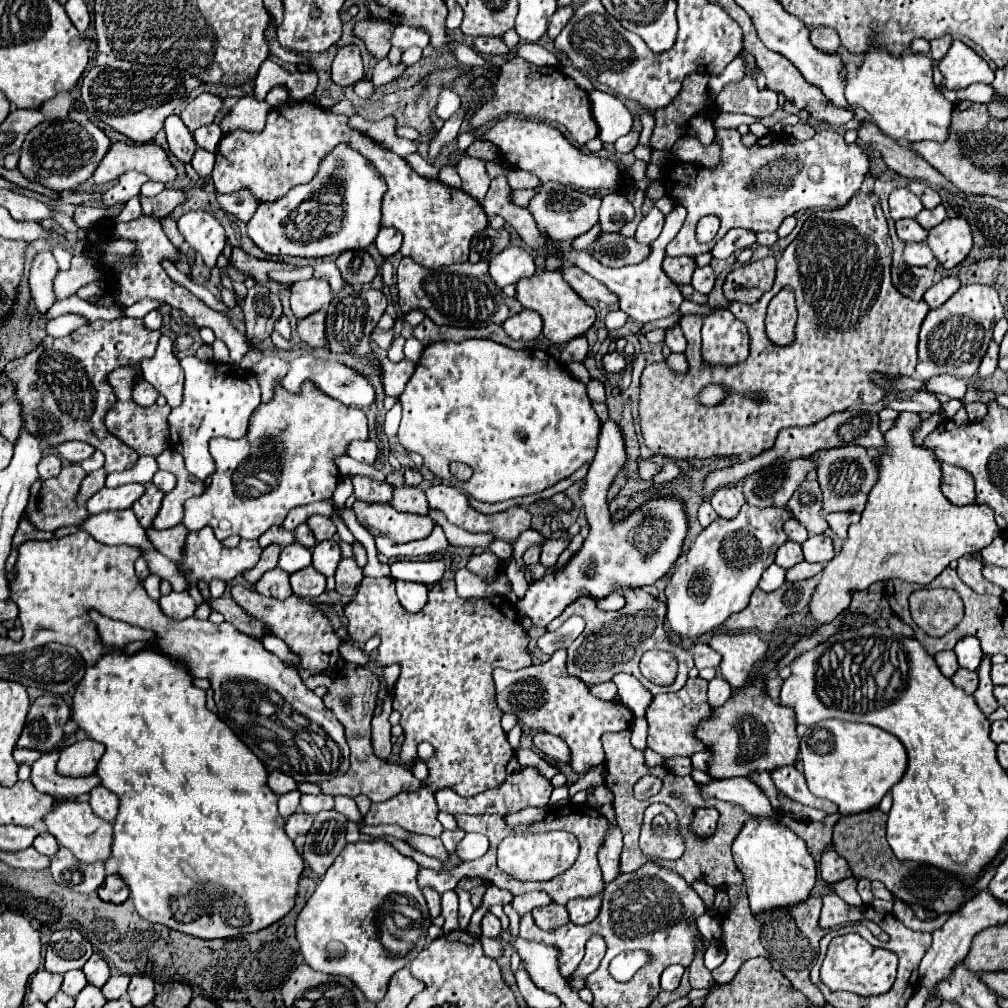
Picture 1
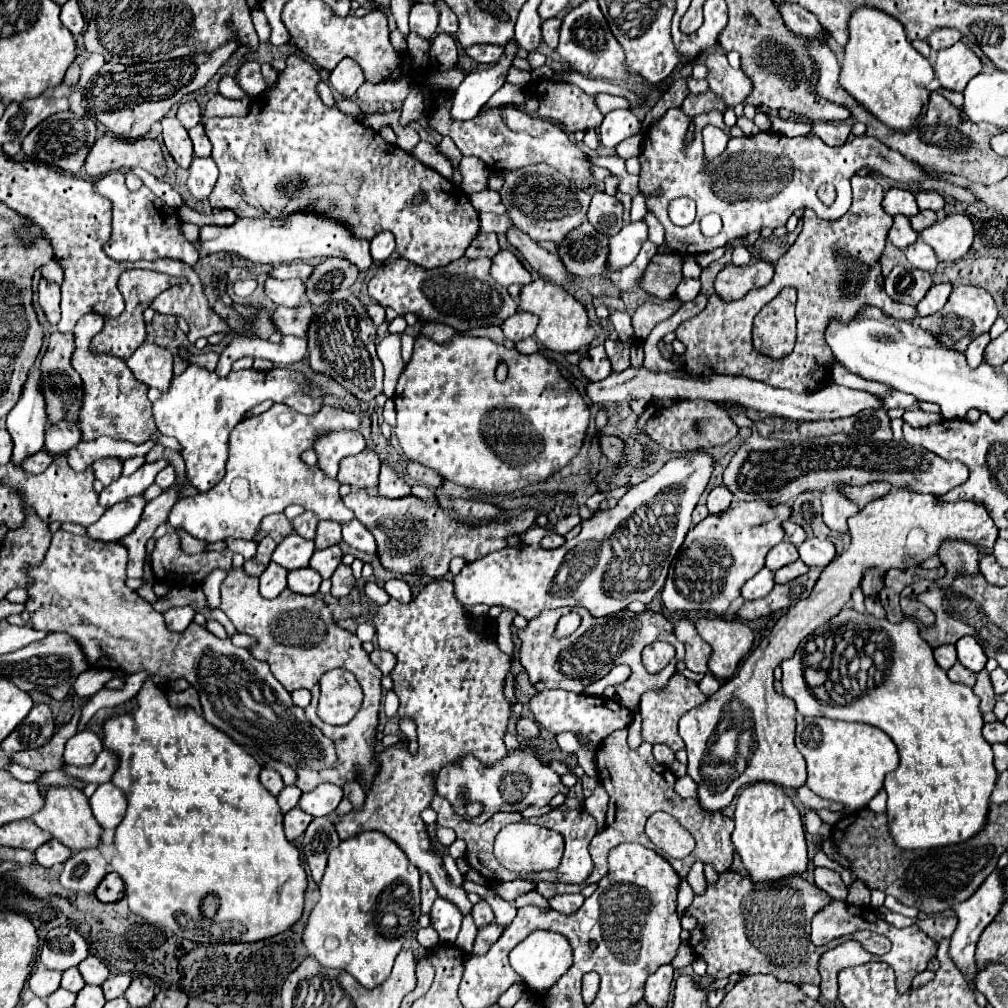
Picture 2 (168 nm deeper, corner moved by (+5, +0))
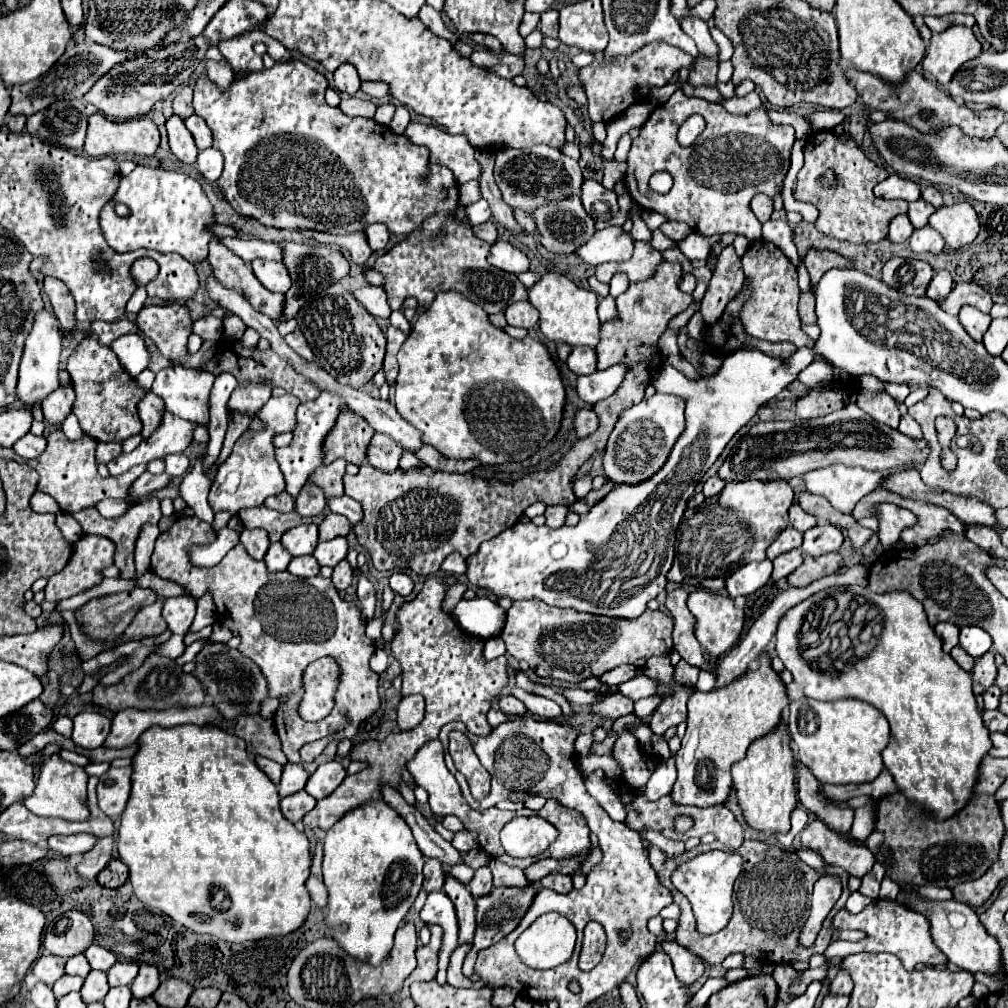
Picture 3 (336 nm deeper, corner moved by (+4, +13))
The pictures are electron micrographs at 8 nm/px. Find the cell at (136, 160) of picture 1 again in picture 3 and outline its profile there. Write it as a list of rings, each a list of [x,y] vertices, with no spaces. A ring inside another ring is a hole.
[[[102,114],[88,118],[88,134],[84,152],[88,156],[108,156],[118,152],[134,152],[152,156],[160,144],[160,134],[148,116],[130,118],[124,122],[108,120]]]

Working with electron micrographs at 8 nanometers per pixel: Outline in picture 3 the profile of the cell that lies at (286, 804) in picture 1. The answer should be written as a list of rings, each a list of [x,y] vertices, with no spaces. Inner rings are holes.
[[[286,764],[284,766],[284,774],[282,774],[282,782],[280,782],[280,796],[284,798],[284,796],[290,796],[290,794],[294,794],[294,792],[298,792],[298,790],[302,790],[304,786],[306,786],[306,782],[308,782],[308,778],[310,778],[310,774],[300,766],[300,764]]]

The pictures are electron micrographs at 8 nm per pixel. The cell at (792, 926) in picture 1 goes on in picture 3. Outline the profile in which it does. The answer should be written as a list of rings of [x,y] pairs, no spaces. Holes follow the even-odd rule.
[[[746,840],[738,848],[738,854],[742,854],[742,858],[744,858],[744,870],[740,872],[740,878],[736,880],[736,886],[734,886],[734,916],[728,922],[728,928],[724,928],[722,932],[700,938],[700,934],[696,934],[696,926],[694,926],[696,920],[694,920],[688,898],[684,898],[670,882],[672,870],[680,862],[684,862],[686,858],[694,858],[696,852],[704,852],[704,846],[700,844],[694,850],[686,850],[684,854],[680,854],[676,858],[668,858],[658,846],[650,846],[648,860],[650,860],[652,868],[656,870],[656,876],[658,876],[660,884],[666,886],[672,892],[674,904],[680,906],[676,942],[680,942],[682,946],[692,946],[694,952],[698,956],[702,956],[708,964],[716,966],[732,952],[750,954],[762,964],[788,964],[792,960],[808,960],[812,954],[822,954],[832,940],[858,940],[858,938],[864,936],[860,932],[848,934],[846,930],[836,930],[832,926],[834,914],[844,907],[851,892],[847,886],[849,874],[841,867],[830,865],[827,867],[827,874],[836,874],[840,877],[843,886],[842,895],[828,914],[816,942],[808,948],[800,946],[798,944],[798,934],[800,934],[800,928],[804,926],[804,922],[808,918],[808,910],[810,910],[808,902],[812,898],[812,886],[820,876],[826,874],[826,868],[812,868],[812,866],[804,864],[796,856],[796,852],[784,850],[782,846],[778,846],[778,850],[774,850],[772,842]]]

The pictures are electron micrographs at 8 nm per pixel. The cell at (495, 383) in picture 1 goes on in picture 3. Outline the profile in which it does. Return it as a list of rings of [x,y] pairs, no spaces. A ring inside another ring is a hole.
[[[448,290],[448,292],[438,292],[434,302],[430,304],[428,310],[424,310],[416,324],[412,326],[412,332],[408,336],[408,340],[402,344],[400,352],[398,352],[398,364],[400,364],[400,372],[396,378],[396,408],[400,408],[400,414],[424,434],[424,442],[438,448],[444,456],[448,458],[476,458],[482,464],[504,464],[504,462],[520,462],[530,458],[534,452],[538,452],[540,448],[544,448],[558,432],[560,422],[562,422],[562,414],[564,414],[564,406],[566,406],[566,390],[564,384],[560,380],[560,372],[556,368],[556,364],[552,362],[548,350],[544,344],[540,344],[538,340],[526,336],[522,340],[510,338],[504,330],[496,328],[490,324],[488,314],[474,302],[470,302],[468,298],[464,298],[462,294]]]

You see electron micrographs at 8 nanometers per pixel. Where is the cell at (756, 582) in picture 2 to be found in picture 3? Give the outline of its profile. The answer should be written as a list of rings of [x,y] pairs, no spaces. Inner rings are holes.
[[[770,560],[750,562],[750,564],[738,568],[734,574],[730,574],[730,578],[726,578],[726,582],[724,582],[724,588],[730,598],[748,596],[748,594],[756,592],[758,588],[762,588],[770,580],[770,574],[772,574]]]

